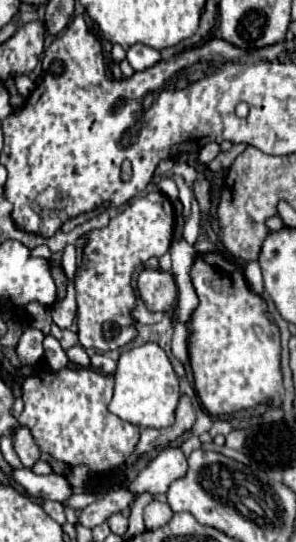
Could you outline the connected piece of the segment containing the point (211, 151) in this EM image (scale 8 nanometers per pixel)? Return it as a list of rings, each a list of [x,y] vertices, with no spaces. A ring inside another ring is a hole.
[[[215,142],[208,143],[200,149],[198,153],[198,160],[200,163],[206,165],[211,162],[220,151],[221,149],[219,144]]]

